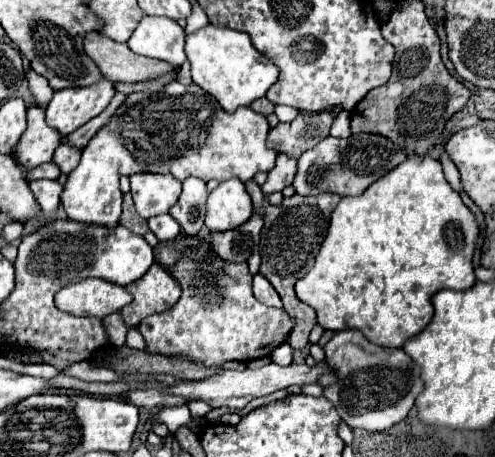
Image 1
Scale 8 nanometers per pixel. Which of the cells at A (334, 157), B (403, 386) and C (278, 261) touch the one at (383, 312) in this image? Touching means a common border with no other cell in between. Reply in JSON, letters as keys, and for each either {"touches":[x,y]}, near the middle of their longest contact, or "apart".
{"A":{"touches":[375,180]},"B":{"touches":[369,339]},"C":{"touches":[312,265]}}

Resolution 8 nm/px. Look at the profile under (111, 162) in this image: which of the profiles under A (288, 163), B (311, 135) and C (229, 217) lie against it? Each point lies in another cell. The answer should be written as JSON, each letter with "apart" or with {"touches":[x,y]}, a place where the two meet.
{"A":{"touches":[274,163]},"B":{"touches":[267,146]},"C":{"touches":[233,177]}}

